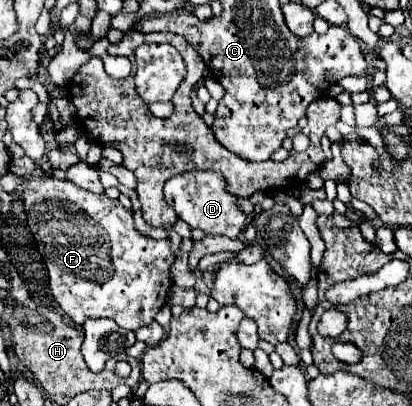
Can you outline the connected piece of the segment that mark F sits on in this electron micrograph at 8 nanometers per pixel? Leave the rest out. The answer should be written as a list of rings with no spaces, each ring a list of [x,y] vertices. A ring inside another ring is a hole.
[[[32,176],[24,182],[22,196],[28,214],[28,226],[48,268],[50,290],[74,324],[82,326],[88,318],[110,318],[120,328],[138,330],[154,320],[156,312],[166,304],[168,290],[172,286],[170,266],[174,256],[170,242],[144,238],[134,228],[132,210],[126,210],[118,200],[110,200],[104,194],[90,194],[68,180]]]

